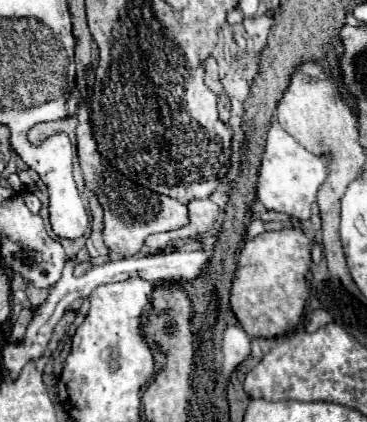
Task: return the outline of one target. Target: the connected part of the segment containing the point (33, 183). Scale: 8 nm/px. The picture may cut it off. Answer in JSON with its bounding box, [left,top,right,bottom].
[19,169,49,209]

